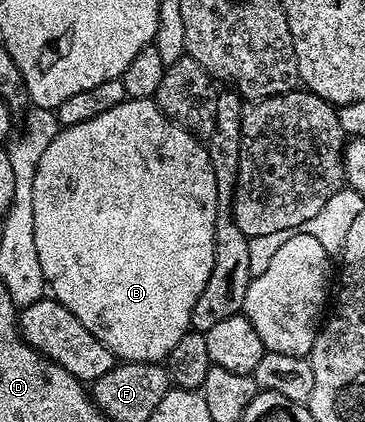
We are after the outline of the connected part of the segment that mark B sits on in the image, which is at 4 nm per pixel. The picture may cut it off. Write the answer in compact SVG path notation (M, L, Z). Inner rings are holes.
M128 99L86 123L60 128L45 155L41 155L41 163L37 163L37 175L33 175L33 239L37 239L37 256L41 259L41 271L50 296L73 311L73 315L77 315L77 319L81 319L81 323L85 323L85 327L89 327L89 331L97 335L97 339L101 339L120 362L162 362L173 347L177 347L181 335L189 332L193 307L197 307L197 299L201 299L201 291L205 291L205 283L209 283L213 271L216 223L217 179L211 174L206 144L172 123L151 99Z

